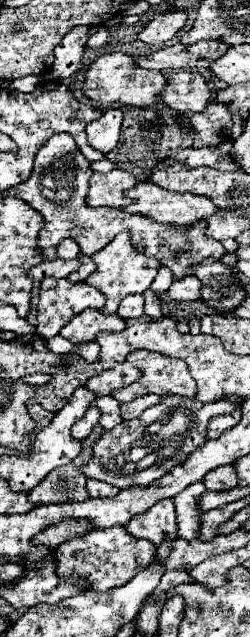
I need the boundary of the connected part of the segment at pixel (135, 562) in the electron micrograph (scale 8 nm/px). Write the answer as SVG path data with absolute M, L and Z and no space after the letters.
M123 526L95 529L83 537L61 543L61 547L55 551L57 577L59 579L83 577L89 583L89 589L109 591L109 589L121 587L123 583L129 583L141 569L145 569L147 563L153 561L155 549L157 547L153 543L127 535Z

